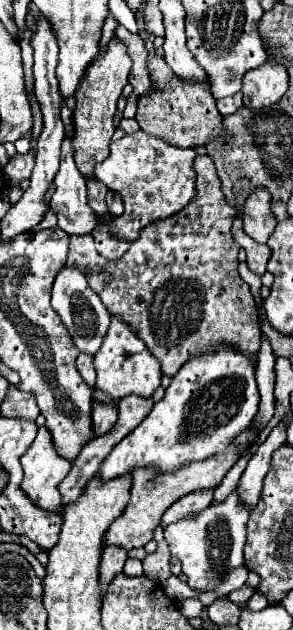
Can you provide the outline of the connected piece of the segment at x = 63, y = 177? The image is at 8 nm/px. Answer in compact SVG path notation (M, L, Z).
M71 137L65 139L61 147L61 167L55 177L51 209L57 211L59 227L69 235L87 235L97 225L97 217L87 203L85 179L75 169L71 157Z

